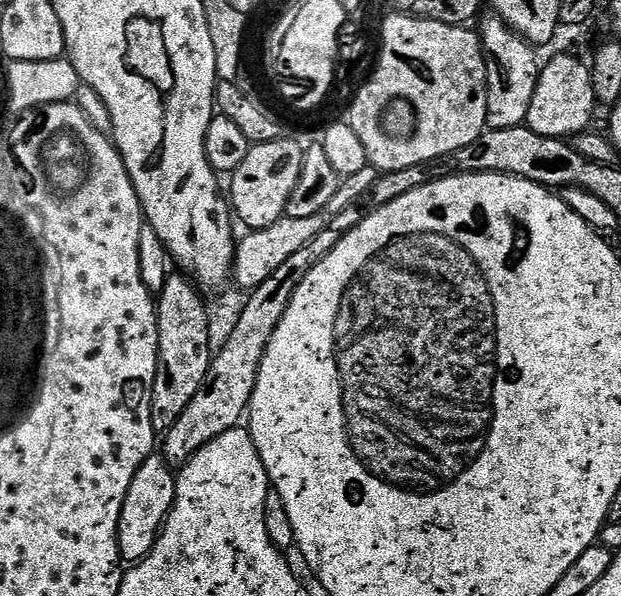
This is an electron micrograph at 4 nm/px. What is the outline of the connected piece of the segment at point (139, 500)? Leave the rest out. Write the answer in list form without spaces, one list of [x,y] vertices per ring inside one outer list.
[[[155,452],[140,464],[136,476],[132,476],[132,484],[128,488],[128,496],[124,496],[124,508],[120,512],[118,525],[118,547],[122,553],[123,563],[137,564],[143,562],[158,542],[170,509],[174,507],[178,479],[175,467],[166,461],[161,453]]]

